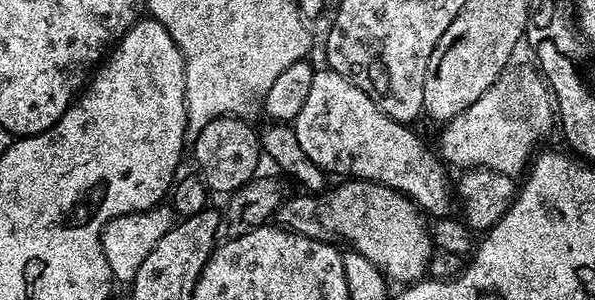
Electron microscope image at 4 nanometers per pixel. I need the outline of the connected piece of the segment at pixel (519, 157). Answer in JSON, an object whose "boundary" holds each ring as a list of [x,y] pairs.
{"boundary":[[[517,62],[507,66],[476,102],[440,130],[437,150],[448,167],[492,170],[517,178],[530,165],[539,142],[555,130],[553,99],[541,72],[534,65]]]}

